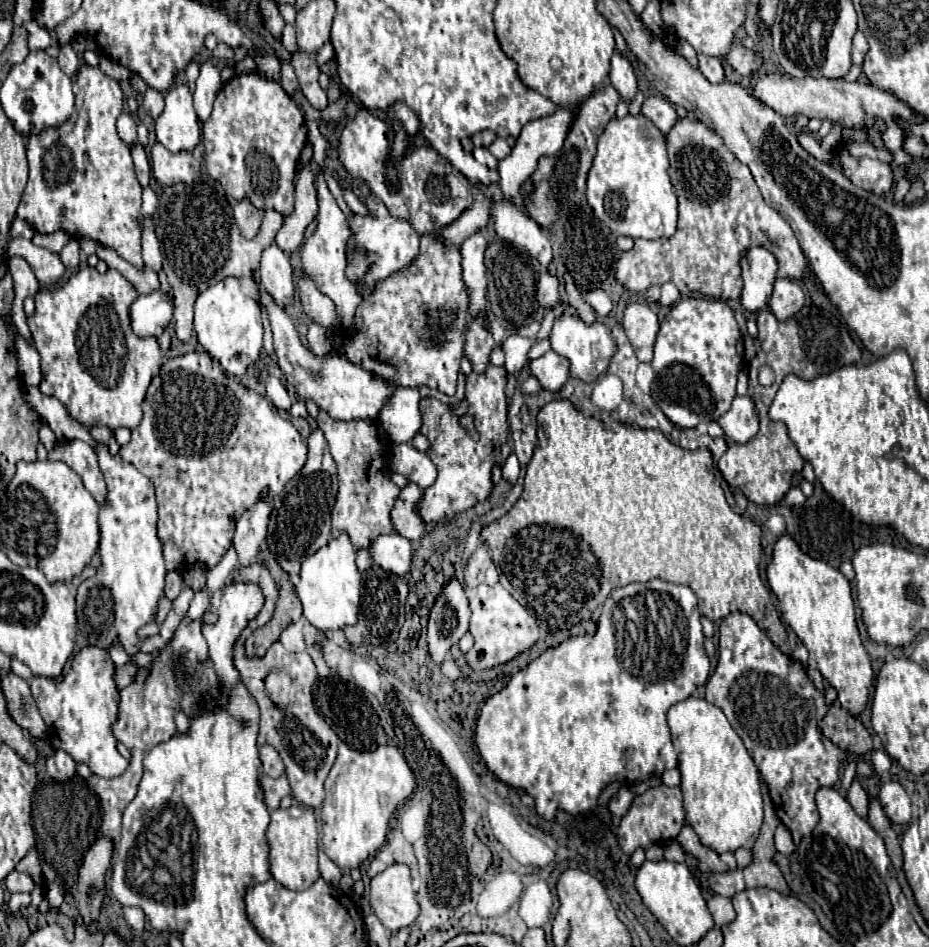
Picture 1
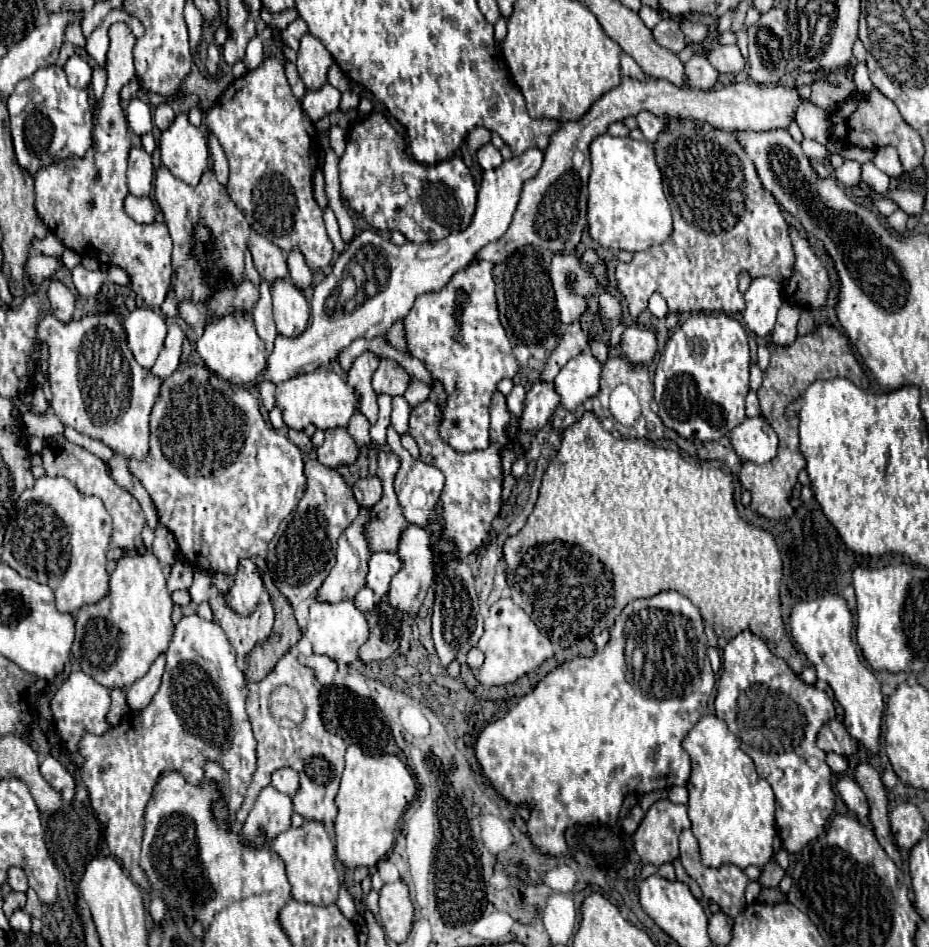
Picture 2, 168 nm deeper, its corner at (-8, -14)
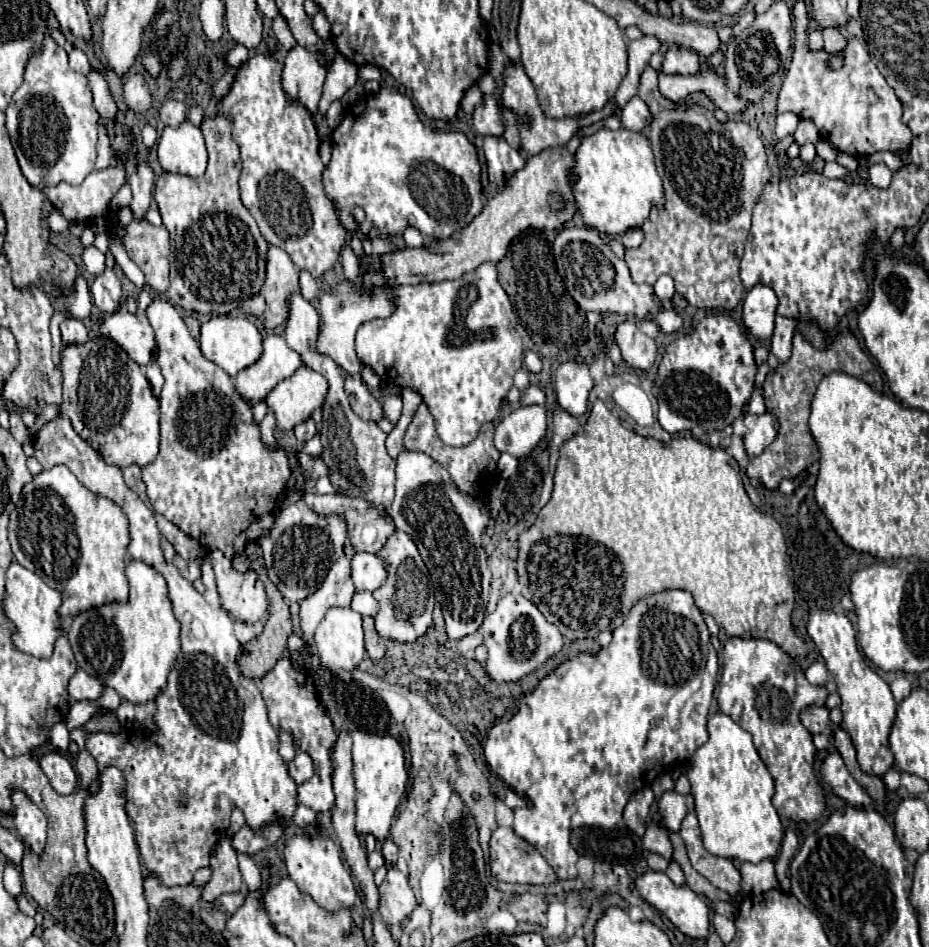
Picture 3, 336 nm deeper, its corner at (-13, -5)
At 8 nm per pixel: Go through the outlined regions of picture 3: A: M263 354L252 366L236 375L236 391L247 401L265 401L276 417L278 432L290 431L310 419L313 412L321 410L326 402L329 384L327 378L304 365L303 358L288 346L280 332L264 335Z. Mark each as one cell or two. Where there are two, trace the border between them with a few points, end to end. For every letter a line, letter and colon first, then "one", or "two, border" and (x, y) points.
A: two, border (303, 365), (294, 373), (282, 379), (265, 396), (265, 400)

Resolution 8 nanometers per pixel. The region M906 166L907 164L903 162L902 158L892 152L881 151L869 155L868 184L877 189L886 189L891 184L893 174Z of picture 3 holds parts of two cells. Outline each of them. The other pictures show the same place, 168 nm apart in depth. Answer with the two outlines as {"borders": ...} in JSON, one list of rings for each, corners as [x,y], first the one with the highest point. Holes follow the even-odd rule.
{"borders":[[[[887,151],[876,152],[869,155],[867,167],[878,163],[884,163],[886,166],[888,166],[892,174],[896,174],[898,170],[907,166],[907,164],[903,162],[902,158],[899,158],[899,155]]],[[[884,163],[869,166],[869,185],[875,186],[877,189],[886,189],[890,186],[892,178],[892,172]]]]}

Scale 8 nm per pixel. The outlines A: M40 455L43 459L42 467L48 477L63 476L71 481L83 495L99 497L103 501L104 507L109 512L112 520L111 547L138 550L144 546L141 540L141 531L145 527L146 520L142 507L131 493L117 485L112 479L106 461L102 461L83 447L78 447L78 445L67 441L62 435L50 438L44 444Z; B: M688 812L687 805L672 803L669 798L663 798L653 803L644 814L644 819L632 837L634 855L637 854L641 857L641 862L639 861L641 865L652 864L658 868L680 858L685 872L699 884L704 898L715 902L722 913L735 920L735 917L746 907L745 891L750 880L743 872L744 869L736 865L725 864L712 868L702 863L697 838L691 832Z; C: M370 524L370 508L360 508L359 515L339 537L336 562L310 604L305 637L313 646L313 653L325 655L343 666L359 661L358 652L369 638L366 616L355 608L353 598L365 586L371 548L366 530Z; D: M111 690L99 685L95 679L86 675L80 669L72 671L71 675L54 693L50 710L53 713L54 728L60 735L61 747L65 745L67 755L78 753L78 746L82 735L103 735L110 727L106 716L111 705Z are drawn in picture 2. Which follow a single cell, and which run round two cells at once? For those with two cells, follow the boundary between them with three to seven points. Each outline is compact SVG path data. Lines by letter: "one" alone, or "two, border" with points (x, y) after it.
A: one
B: two, border (689, 828), (683, 828), (678, 834), (680, 857)
C: two, border (314, 600), (329, 603), (335, 603), (344, 599), (352, 600)
D: one

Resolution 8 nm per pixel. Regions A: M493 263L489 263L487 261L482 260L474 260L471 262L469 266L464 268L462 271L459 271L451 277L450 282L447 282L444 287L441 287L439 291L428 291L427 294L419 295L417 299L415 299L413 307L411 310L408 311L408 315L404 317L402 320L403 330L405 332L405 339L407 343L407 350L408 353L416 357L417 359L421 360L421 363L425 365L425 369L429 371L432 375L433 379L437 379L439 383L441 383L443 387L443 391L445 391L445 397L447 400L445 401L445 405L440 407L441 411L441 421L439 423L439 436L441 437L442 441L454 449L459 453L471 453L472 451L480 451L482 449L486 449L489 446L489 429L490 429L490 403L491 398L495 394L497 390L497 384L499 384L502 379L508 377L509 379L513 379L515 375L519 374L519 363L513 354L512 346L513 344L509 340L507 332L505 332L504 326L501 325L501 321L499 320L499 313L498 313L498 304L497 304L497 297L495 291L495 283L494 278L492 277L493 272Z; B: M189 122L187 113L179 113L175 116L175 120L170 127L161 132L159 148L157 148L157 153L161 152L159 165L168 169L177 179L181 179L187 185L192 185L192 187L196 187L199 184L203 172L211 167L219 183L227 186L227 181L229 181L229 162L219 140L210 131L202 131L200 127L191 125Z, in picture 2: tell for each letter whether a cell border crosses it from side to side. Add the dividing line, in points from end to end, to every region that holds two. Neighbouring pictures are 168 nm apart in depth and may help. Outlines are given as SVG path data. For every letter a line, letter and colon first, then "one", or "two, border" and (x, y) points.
A: one
B: two, border (206, 132), (205, 137), (211, 166)

